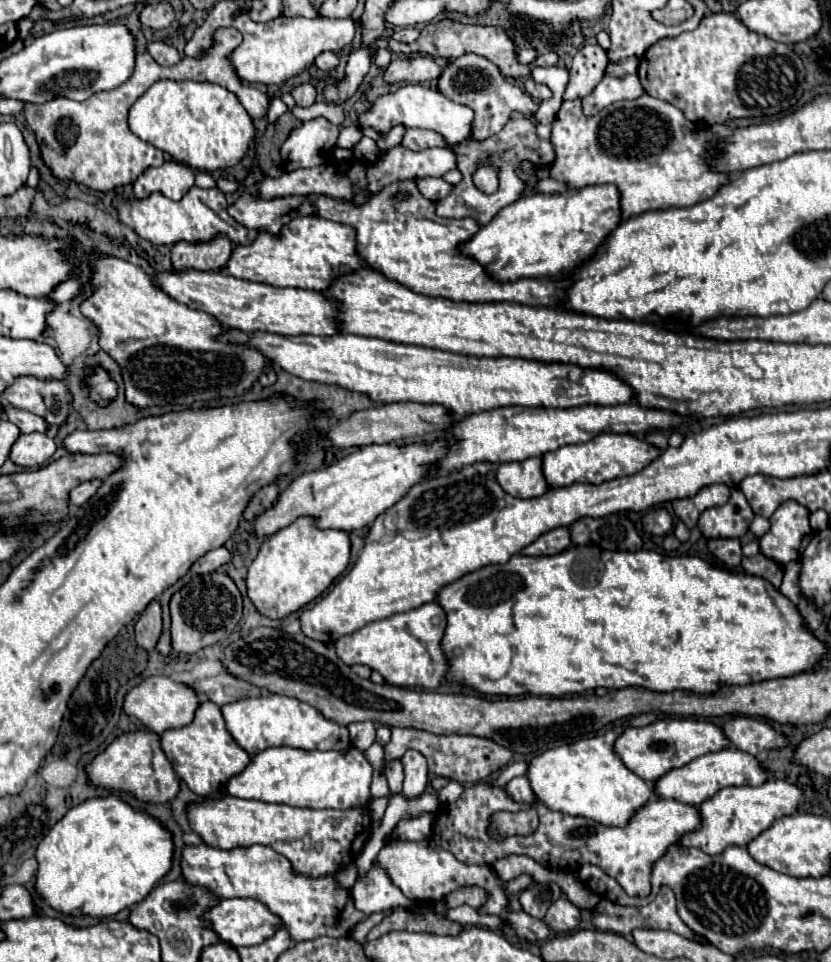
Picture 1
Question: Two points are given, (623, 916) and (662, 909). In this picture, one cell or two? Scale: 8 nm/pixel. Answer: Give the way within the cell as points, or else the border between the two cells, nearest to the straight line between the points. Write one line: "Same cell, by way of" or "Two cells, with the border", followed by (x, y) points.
Same cell, by way of (645, 920)

